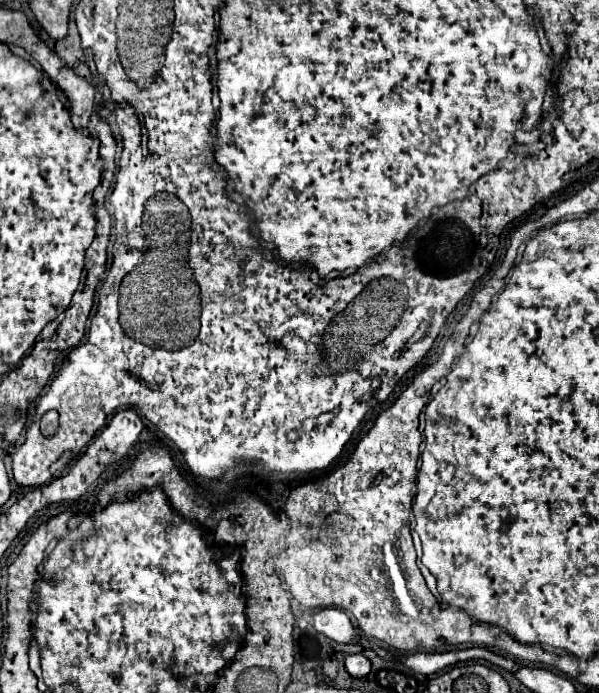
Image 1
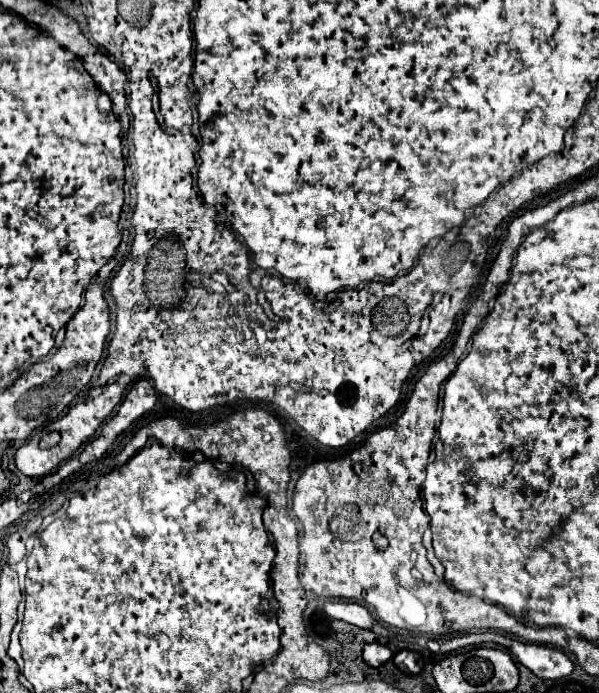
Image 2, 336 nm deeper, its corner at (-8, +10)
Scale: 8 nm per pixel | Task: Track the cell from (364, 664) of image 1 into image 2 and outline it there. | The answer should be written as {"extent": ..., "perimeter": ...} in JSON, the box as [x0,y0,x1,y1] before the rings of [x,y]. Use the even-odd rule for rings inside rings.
{"extent":[363,642,391,668],"perimeter":[[[373,642],[373,644],[365,644],[365,648],[363,648],[363,660],[369,666],[377,668],[377,666],[385,664],[389,658],[391,658],[391,650],[387,646],[383,646],[383,644]]]}

